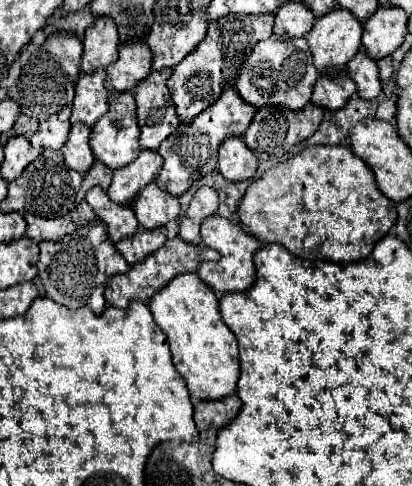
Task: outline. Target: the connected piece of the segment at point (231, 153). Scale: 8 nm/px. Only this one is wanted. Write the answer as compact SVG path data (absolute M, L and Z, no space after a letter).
M230 137L220 145L220 155L218 155L218 171L228 179L228 181L244 181L254 175L258 167L258 159L244 145L242 137Z

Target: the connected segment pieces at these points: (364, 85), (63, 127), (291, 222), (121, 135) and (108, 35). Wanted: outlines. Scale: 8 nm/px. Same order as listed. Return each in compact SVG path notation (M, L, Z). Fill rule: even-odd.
M360 49L350 61L348 61L348 73L354 79L358 87L358 95L364 99L374 99L382 91L382 81L378 77L378 65L374 59L370 59L364 49Z
M66 105L62 111L58 111L50 119L42 121L38 125L38 131L30 137L30 143L38 149L42 149L42 147L62 149L64 141L68 139L68 131L70 131L70 113L72 113L72 107Z
M324 145L306 147L252 181L236 213L244 231L260 243L280 243L292 255L334 263L368 257L376 241L396 223L396 203L380 193L370 167L348 147ZM306 235L318 235L320 247L304 251Z
M124 91L124 93L110 93L110 109L100 121L96 121L90 129L90 149L96 157L96 161L108 165L110 169L118 169L134 161L140 153L138 137L140 137L140 127L138 127L138 117L136 117L136 103L134 103L134 93Z
M96 17L94 23L86 29L82 43L82 69L86 73L92 73L94 69L106 67L116 61L118 31L112 17Z

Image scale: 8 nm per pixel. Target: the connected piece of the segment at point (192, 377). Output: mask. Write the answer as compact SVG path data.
M192 273L174 277L168 287L148 301L156 325L164 331L172 351L172 363L182 373L192 399L220 399L236 391L240 377L238 341L224 325L214 291Z

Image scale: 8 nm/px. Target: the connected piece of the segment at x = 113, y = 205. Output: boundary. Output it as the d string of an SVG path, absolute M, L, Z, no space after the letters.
M92 187L86 195L86 201L94 209L94 213L106 223L108 235L114 243L124 237L130 237L136 231L138 221L132 213L132 207L112 201L102 187Z

